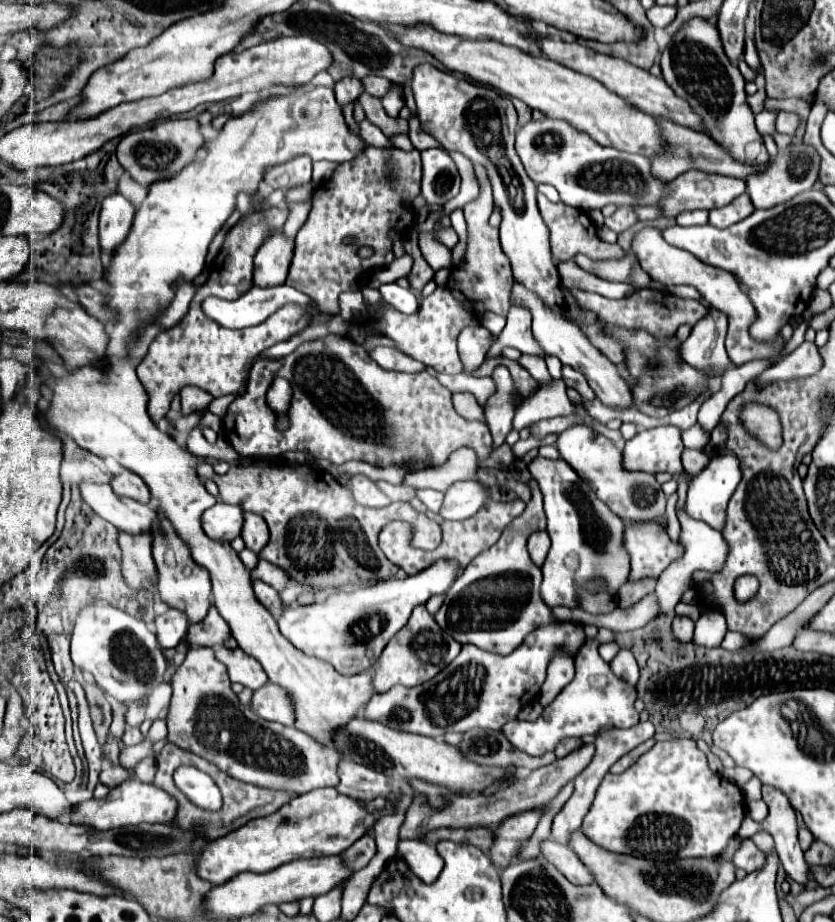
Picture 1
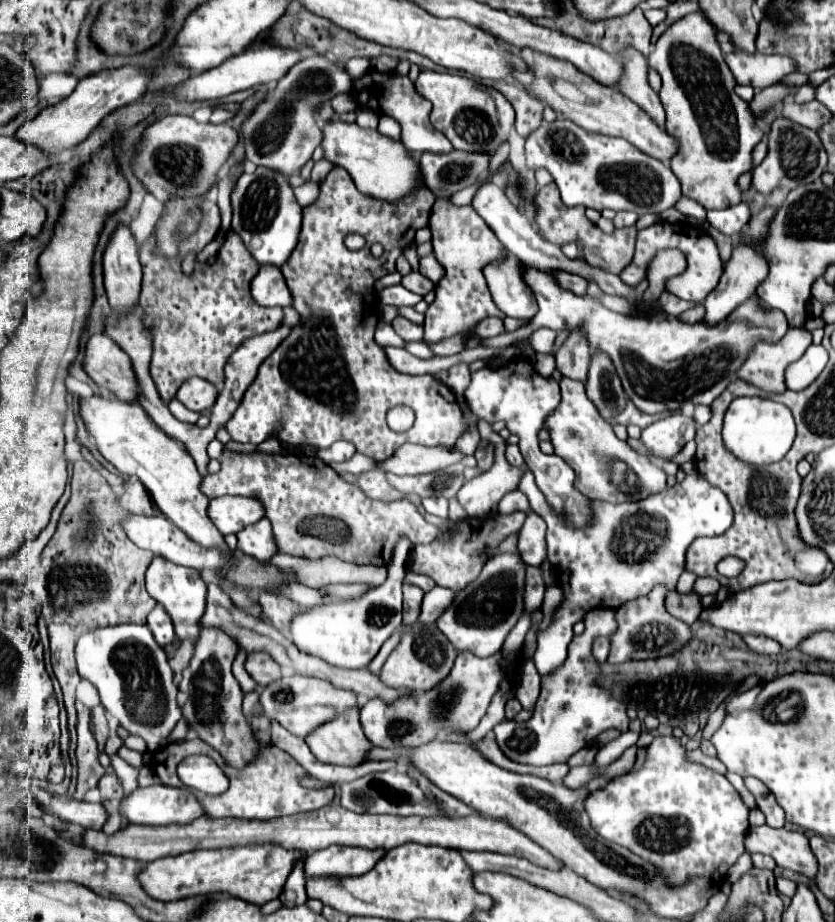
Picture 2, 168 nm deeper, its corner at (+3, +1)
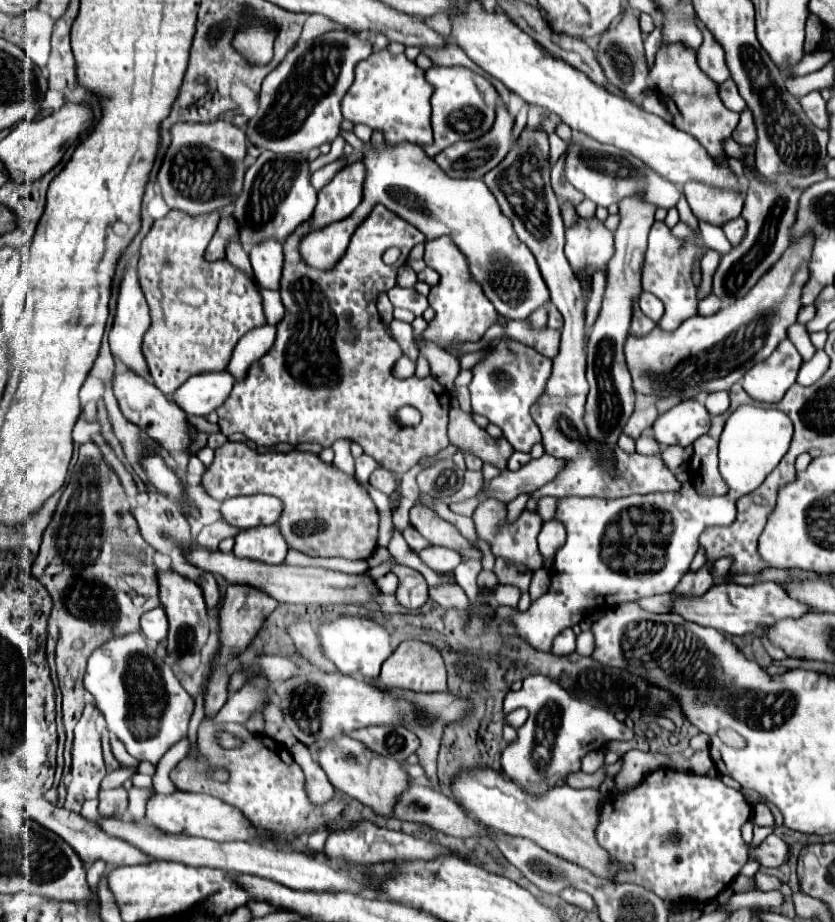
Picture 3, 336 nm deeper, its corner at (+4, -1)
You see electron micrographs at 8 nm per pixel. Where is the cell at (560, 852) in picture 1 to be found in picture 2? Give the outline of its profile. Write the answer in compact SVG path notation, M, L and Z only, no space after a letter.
M337 803L321 807L317 811L307 811L299 815L279 817L271 821L259 819L211 819L201 817L189 825L163 825L163 827L147 827L147 825L129 825L119 829L115 835L105 835L103 831L87 829L81 833L83 847L95 849L99 853L113 853L129 859L137 859L143 863L197 851L197 849L219 849L233 845L261 845L261 841L277 841L277 845L285 845L285 849L301 849L313 853L317 849L325 849L329 845L353 845L365 849L393 849L405 843L421 843L421 845L439 845L449 849L467 849L467 851L495 851L505 855L517 855L533 861L535 865L547 869L561 869L549 851L539 847L521 831L513 829L507 821L493 821L481 815L469 817L395 817L395 815L369 815L369 813L353 813Z

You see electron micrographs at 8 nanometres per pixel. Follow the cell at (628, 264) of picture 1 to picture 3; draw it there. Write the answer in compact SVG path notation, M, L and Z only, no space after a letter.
M594 217L590 221L578 219L578 223L566 231L566 257L574 269L586 267L592 275L594 267L610 261L614 251L614 233L608 231Z

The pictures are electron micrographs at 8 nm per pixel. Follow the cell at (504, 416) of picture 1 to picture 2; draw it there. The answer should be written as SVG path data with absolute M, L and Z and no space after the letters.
M489 445L485 449L477 449L475 459L477 459L477 467L481 471L487 471L493 465L493 445Z

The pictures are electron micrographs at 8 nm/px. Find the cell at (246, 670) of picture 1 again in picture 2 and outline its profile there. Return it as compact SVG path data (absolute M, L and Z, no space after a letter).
M261 651L249 653L245 661L245 669L261 687L281 679L281 667L269 653L261 653Z

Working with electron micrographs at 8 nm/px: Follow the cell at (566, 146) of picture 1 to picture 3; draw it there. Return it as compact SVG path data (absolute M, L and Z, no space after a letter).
M574 135L568 141L564 155L566 155L566 163L564 163L566 181L574 189L582 191L586 195L586 199L594 201L596 205L608 207L612 203L620 203L624 197L640 197L646 203L670 209L670 207L676 207L678 199L682 197L680 189L674 183L670 183L662 175L656 175L656 171L652 171L646 163L642 163L634 155L630 155L618 147L598 143L590 137Z

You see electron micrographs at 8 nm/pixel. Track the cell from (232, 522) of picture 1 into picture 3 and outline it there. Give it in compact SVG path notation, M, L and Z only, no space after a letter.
M272 495L232 497L220 505L222 519L238 529L272 525L280 517L280 499Z

